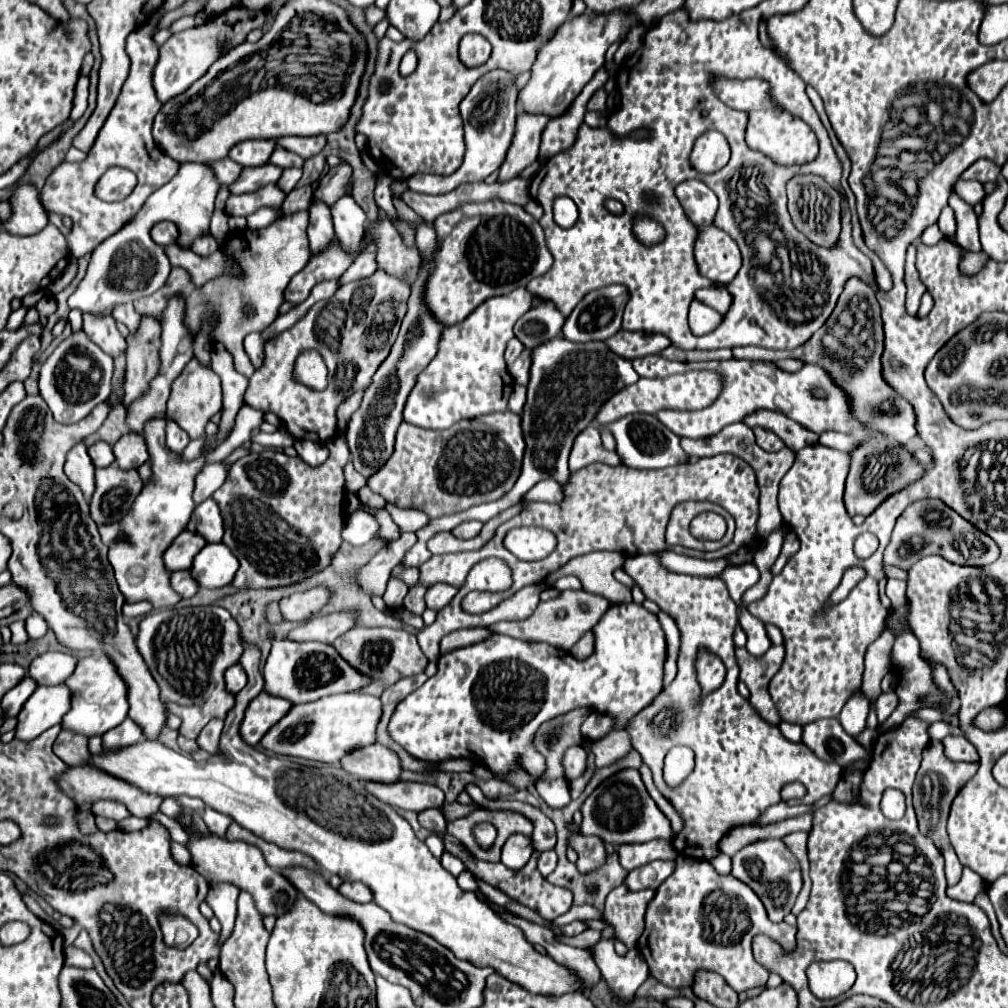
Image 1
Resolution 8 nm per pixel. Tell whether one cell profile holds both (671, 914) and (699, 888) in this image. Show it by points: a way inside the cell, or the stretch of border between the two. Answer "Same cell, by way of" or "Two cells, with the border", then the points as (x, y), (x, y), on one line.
Same cell, by way of (690, 902)

